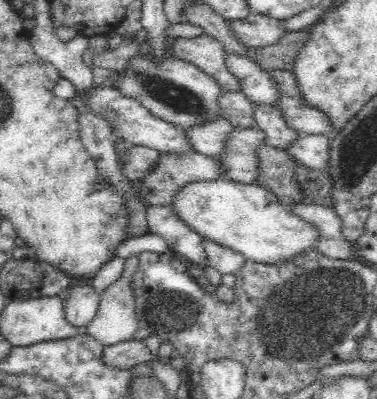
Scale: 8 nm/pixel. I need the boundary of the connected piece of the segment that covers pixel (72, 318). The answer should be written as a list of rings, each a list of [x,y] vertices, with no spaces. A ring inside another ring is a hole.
[[[69,286],[61,297],[61,307],[68,324],[87,326],[97,315],[100,293],[91,286]]]

